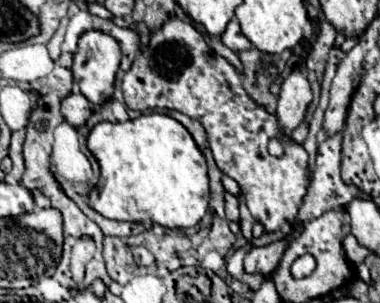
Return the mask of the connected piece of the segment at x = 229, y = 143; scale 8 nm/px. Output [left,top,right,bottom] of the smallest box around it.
[122,16,308,232]

